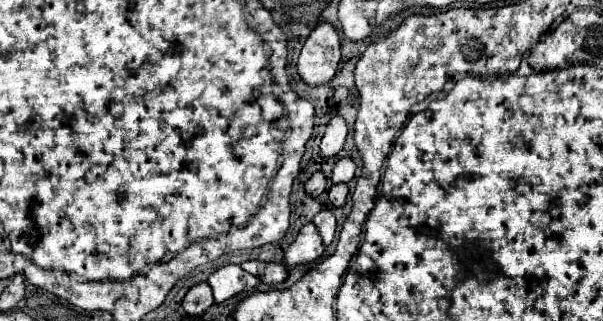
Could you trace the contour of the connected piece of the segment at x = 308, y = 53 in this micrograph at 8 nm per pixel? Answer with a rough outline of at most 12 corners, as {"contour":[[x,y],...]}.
{"contour":[[320,23],[298,57],[306,85],[332,81],[340,37]]}

